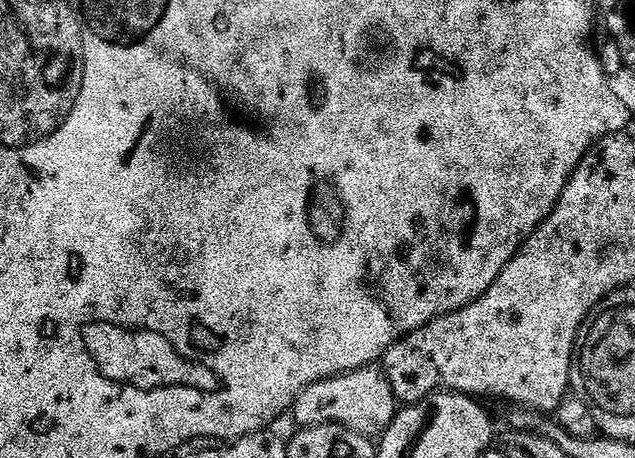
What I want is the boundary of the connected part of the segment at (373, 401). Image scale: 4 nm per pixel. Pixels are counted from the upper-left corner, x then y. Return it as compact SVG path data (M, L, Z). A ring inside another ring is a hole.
M373 365L310 385L296 398L294 416L300 425L319 425L327 421L348 427L360 435L379 437L394 421L397 410L398 400L387 375L379 366Z

